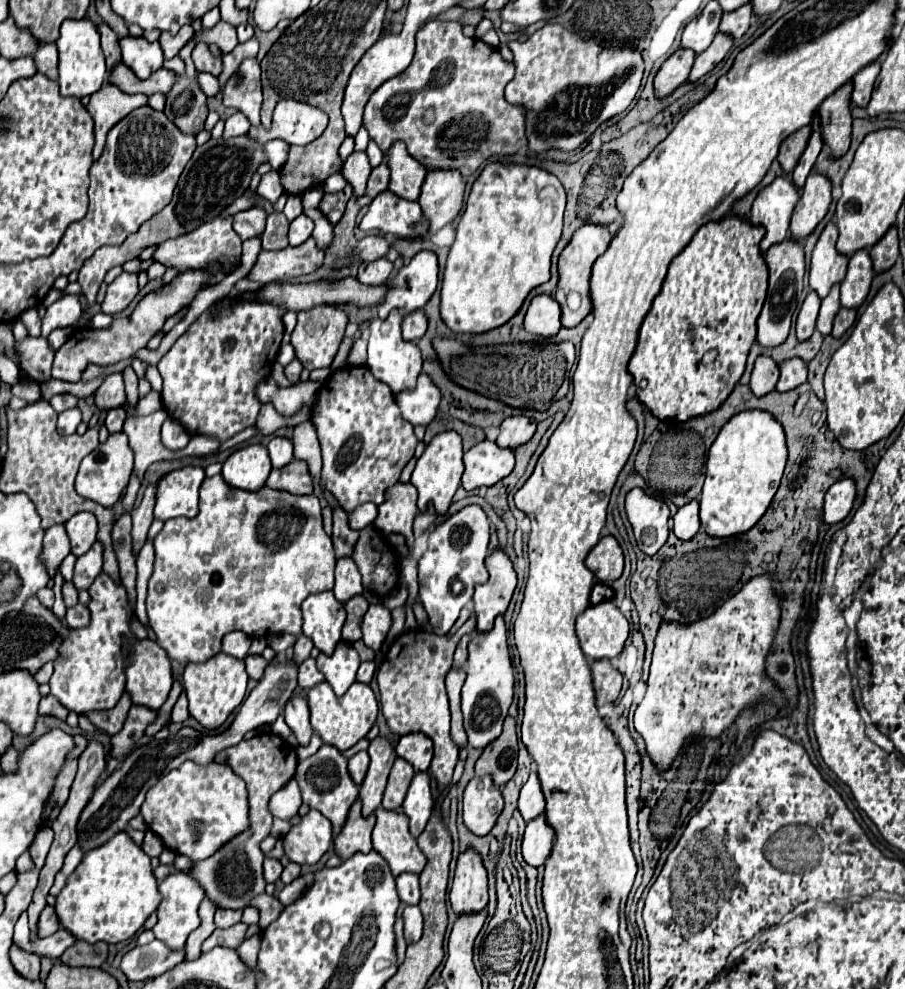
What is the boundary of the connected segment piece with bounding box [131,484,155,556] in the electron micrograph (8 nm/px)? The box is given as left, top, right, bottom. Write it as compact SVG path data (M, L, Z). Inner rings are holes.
M149 484L139 508L131 510L131 516L133 516L133 554L135 556L139 554L141 546L145 544L147 530L153 522L153 494L155 494L155 486Z

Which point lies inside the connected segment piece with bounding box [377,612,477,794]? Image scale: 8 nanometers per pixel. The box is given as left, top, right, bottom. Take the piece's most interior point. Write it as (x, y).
(412, 677)

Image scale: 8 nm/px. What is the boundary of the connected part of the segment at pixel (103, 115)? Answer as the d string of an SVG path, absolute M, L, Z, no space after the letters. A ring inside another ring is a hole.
M103 86L99 92L95 92L87 104L87 112L95 120L95 148L93 158L97 160L103 152L107 132L111 126L115 126L121 118L125 118L131 110L147 104L145 94L125 94L117 86Z

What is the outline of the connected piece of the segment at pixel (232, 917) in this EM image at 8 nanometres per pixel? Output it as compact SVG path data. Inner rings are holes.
M217 908L217 914L215 914L215 926L217 928L229 928L229 926L233 926L237 922L241 922L241 910Z

